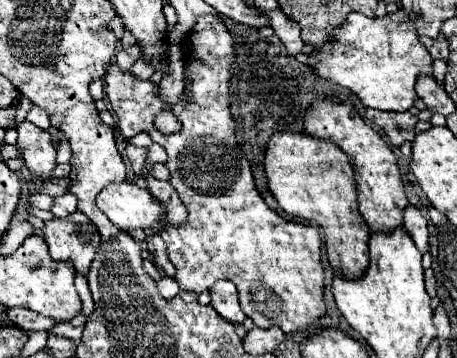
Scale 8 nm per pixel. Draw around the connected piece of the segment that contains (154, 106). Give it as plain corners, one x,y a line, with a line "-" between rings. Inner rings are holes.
199,16
199,18
197,18
197,24
195,24
195,26
189,30
189,34
187,34
187,48
189,48
189,50
187,50
187,54
185,54
185,64
187,64
185,70
189,72
189,78
193,80
193,82
191,82
193,102
191,102
189,106
185,106
183,102
179,102
179,104
175,104
175,106
163,104
163,102
157,98
157,90
159,90
159,88
157,88
151,80
137,80
131,72
121,72
115,64
109,68
109,72
107,72
107,76
105,76
105,92
107,92
107,98
109,98
109,104
111,104
113,112
115,112
115,116
117,116
117,126
119,126
121,134
123,134
125,138
133,138
137,132
143,130
143,132
147,132
147,134
153,138
153,142
161,144
161,146
167,150
167,168
169,168
169,172
171,172
171,186
177,190
181,202
183,202
183,204
187,206
187,210
189,210
189,216
187,216
187,222
185,222
185,224
181,224
181,226
165,226
165,232
161,232
161,238
163,238
165,244
167,244
169,260
171,260
171,264
175,266
175,270
177,270
177,272
175,272
175,278
177,278
181,290
193,290
193,292
197,292
197,294
201,294
203,290
209,290
211,284
213,284
215,280
219,280
219,278
231,280
231,282
237,286
237,290
239,290
239,302
241,302
243,312
255,322
255,326
261,326
261,328
279,326
279,328
281,328
285,334
289,334
289,336
293,336
293,334
297,334
297,332
303,332
303,330
309,330
311,326
317,324
317,320
319,320
321,316
327,314
325,298
323,298
325,270
323,270
323,264
321,264
321,236
319,236
319,230
317,230
315,226
311,226
311,224
305,224
305,222
289,222
289,220
281,218
277,212
269,210
267,204
263,202
263,198
259,196
257,188
255,188
255,182
253,182
253,176
251,176
251,168
249,168
249,162
245,160
245,154
239,154
237,142
235,142
235,138
233,138
233,118
231,118
231,114
229,114
229,78
231,78
231,62
233,62
233,56
235,56
235,54
233,54
233,38
231,38
229,30
221,24
221,20
219,20
217,16
-
165,110
173,112
173,114
179,118
181,130
171,132
171,134
163,134
163,132
159,132
159,130
155,128
155,116
161,114
161,112
165,112

